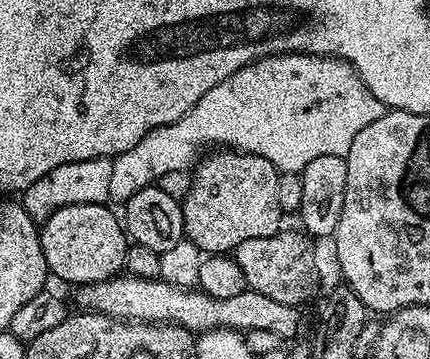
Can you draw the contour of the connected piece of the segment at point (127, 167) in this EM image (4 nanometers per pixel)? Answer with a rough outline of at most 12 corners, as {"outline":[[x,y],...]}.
{"outline":[[268,54],[112,159],[109,202],[212,146],[300,175],[386,109],[357,69]]}

